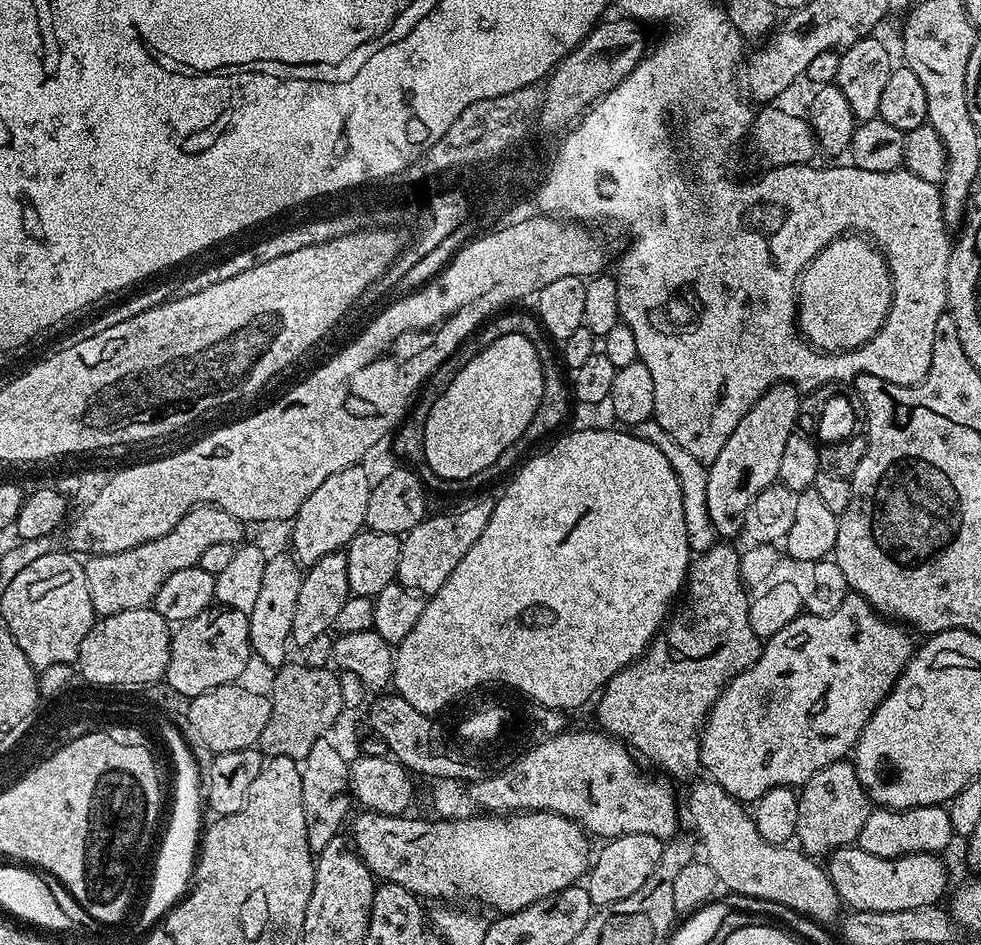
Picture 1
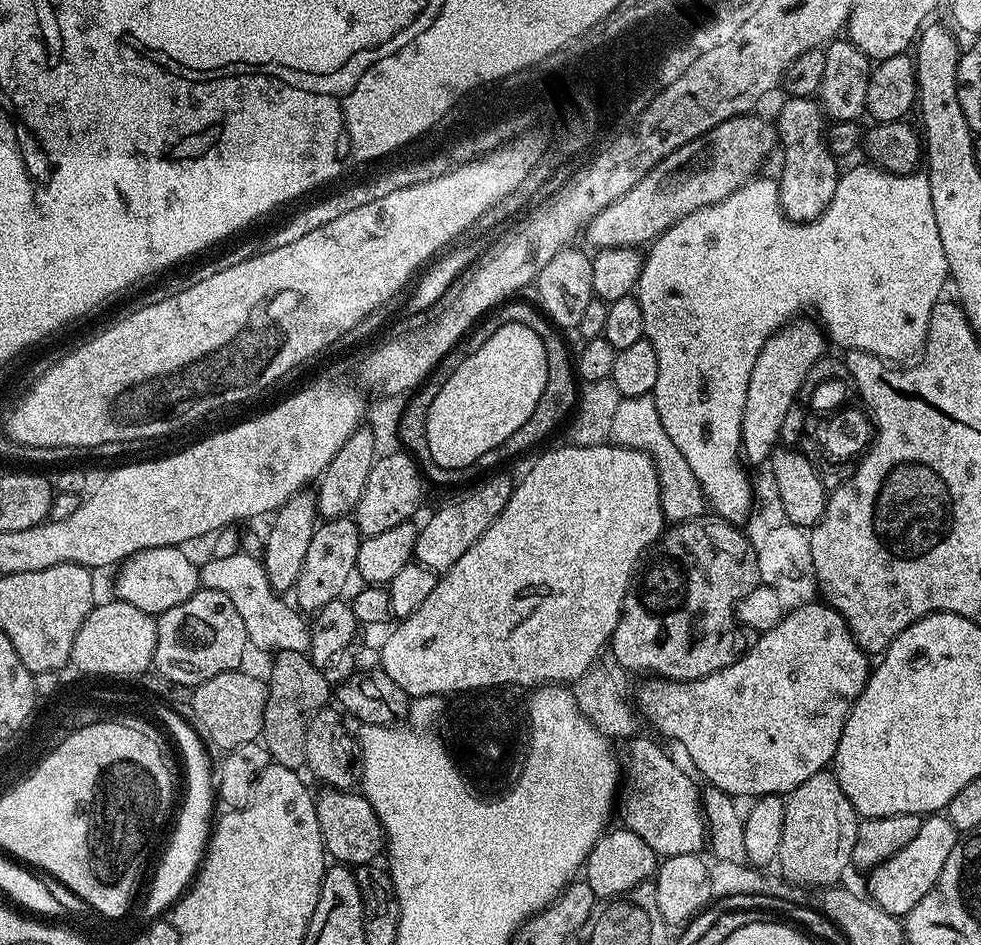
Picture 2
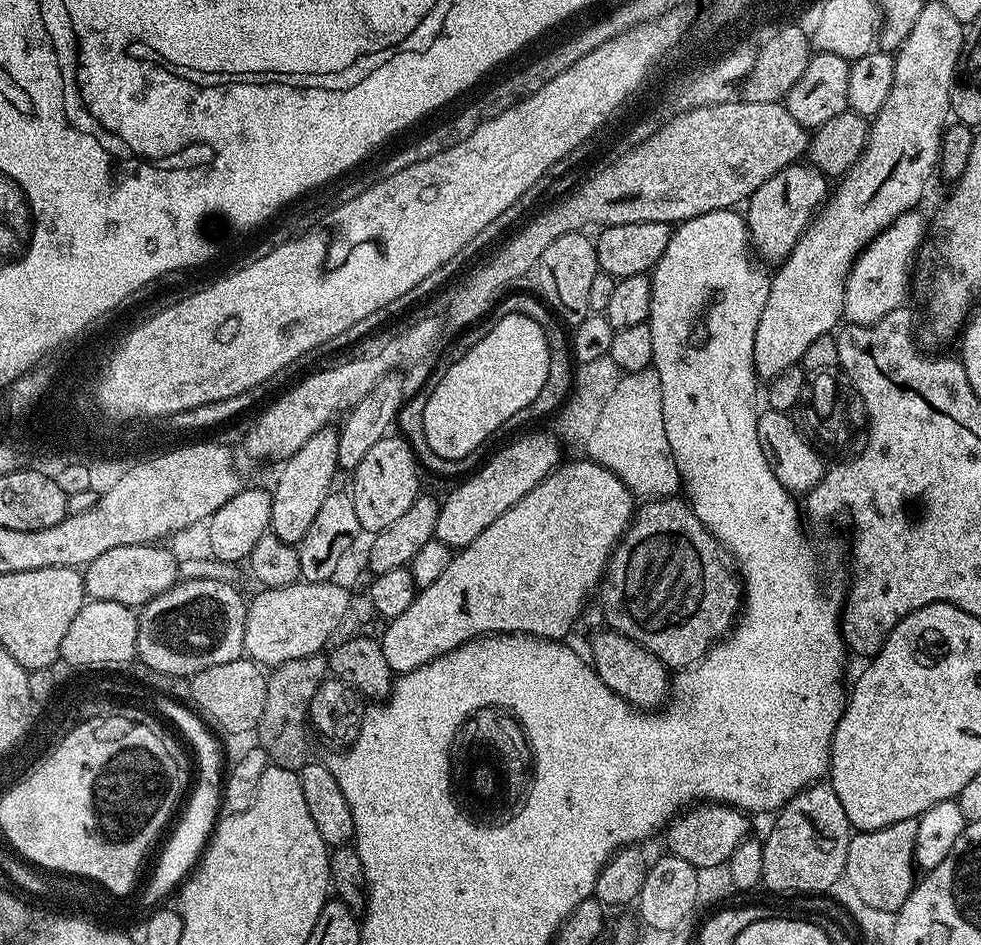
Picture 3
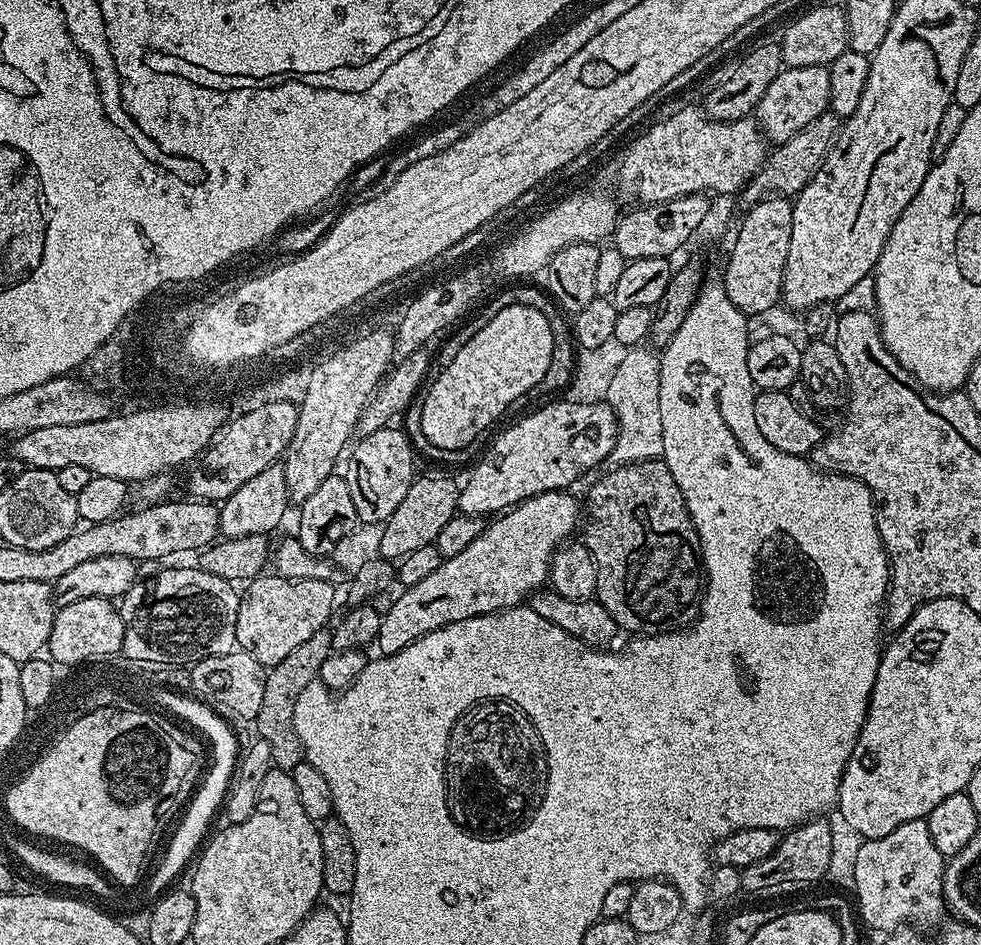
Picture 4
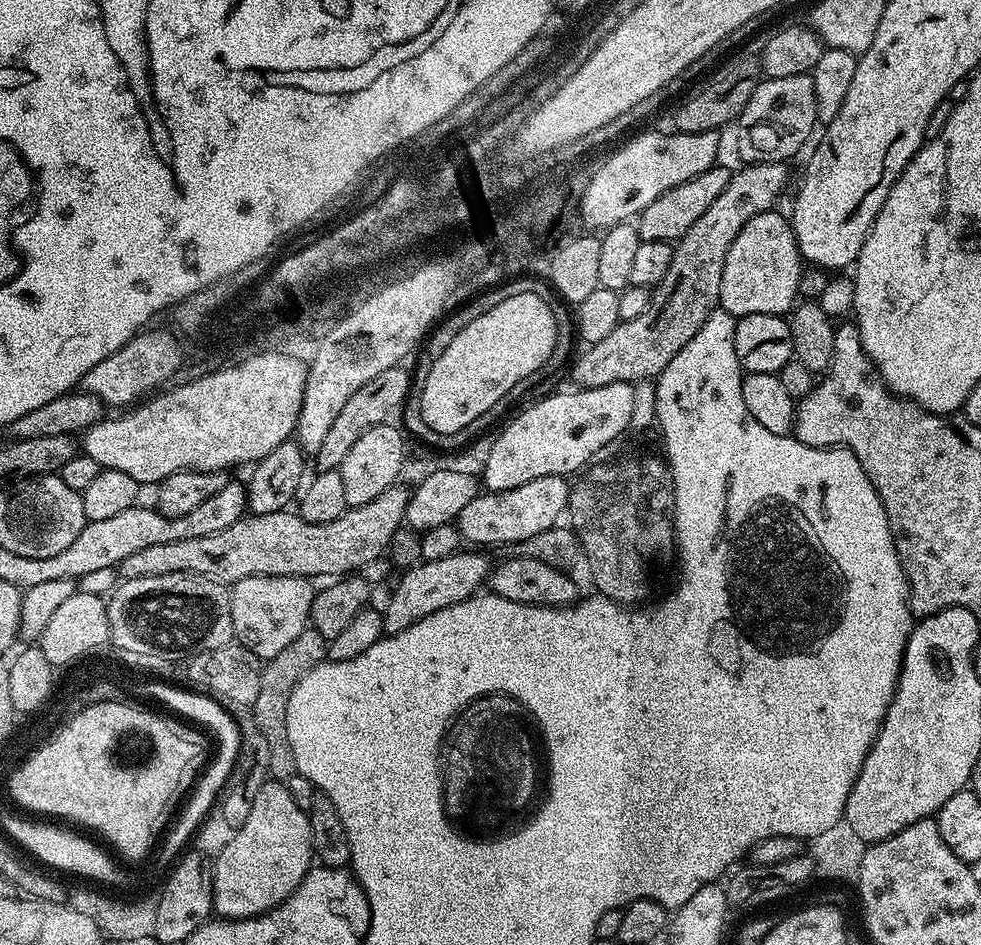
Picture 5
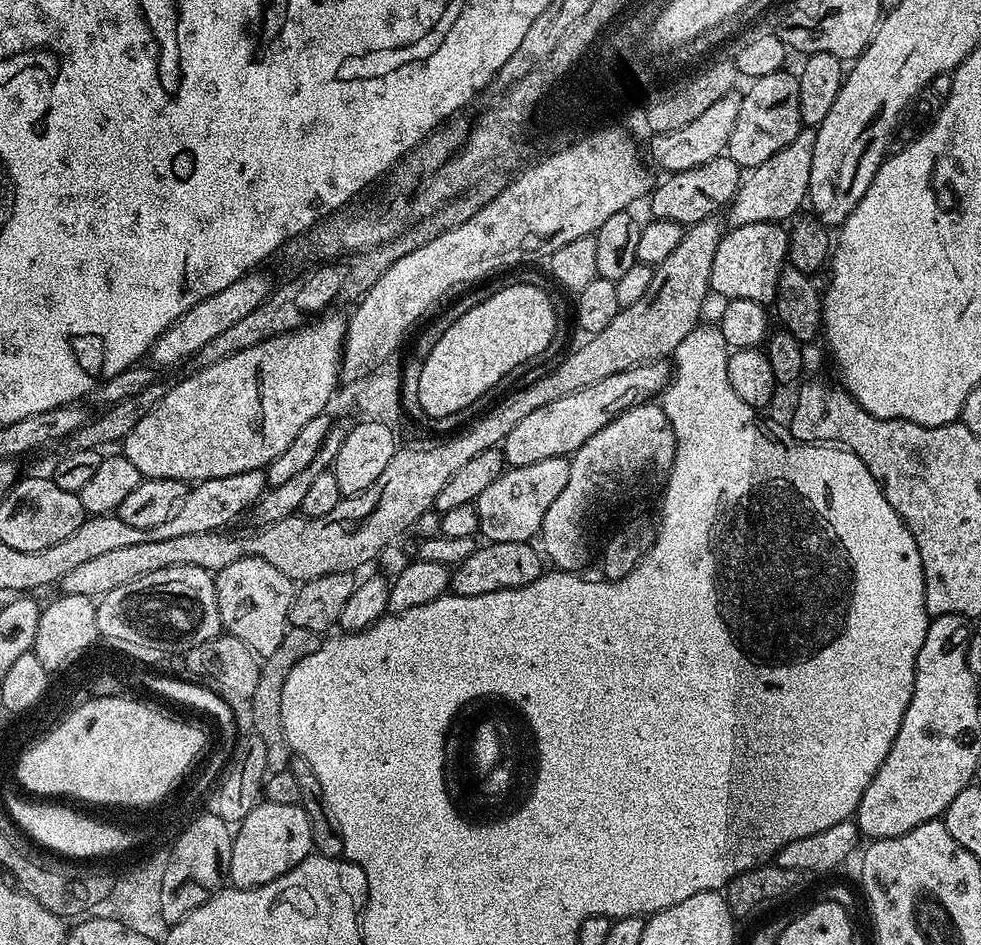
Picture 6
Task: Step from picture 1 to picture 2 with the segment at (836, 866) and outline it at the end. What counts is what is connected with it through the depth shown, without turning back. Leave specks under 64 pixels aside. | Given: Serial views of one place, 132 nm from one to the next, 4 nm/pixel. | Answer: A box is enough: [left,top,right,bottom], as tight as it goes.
[866,814,957,916]

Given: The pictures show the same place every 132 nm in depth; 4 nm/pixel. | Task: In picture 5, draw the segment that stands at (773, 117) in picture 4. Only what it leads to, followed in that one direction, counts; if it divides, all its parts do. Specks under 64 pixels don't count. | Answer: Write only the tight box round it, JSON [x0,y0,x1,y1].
[736,75,818,164]

